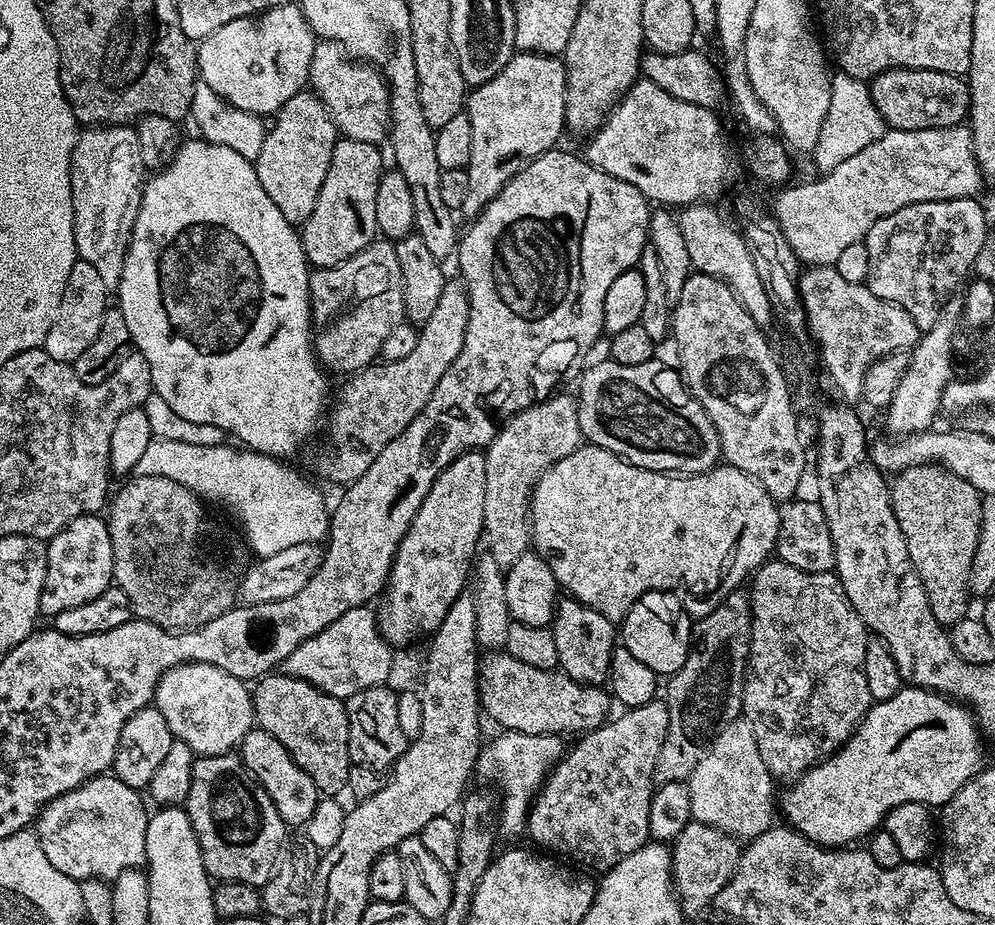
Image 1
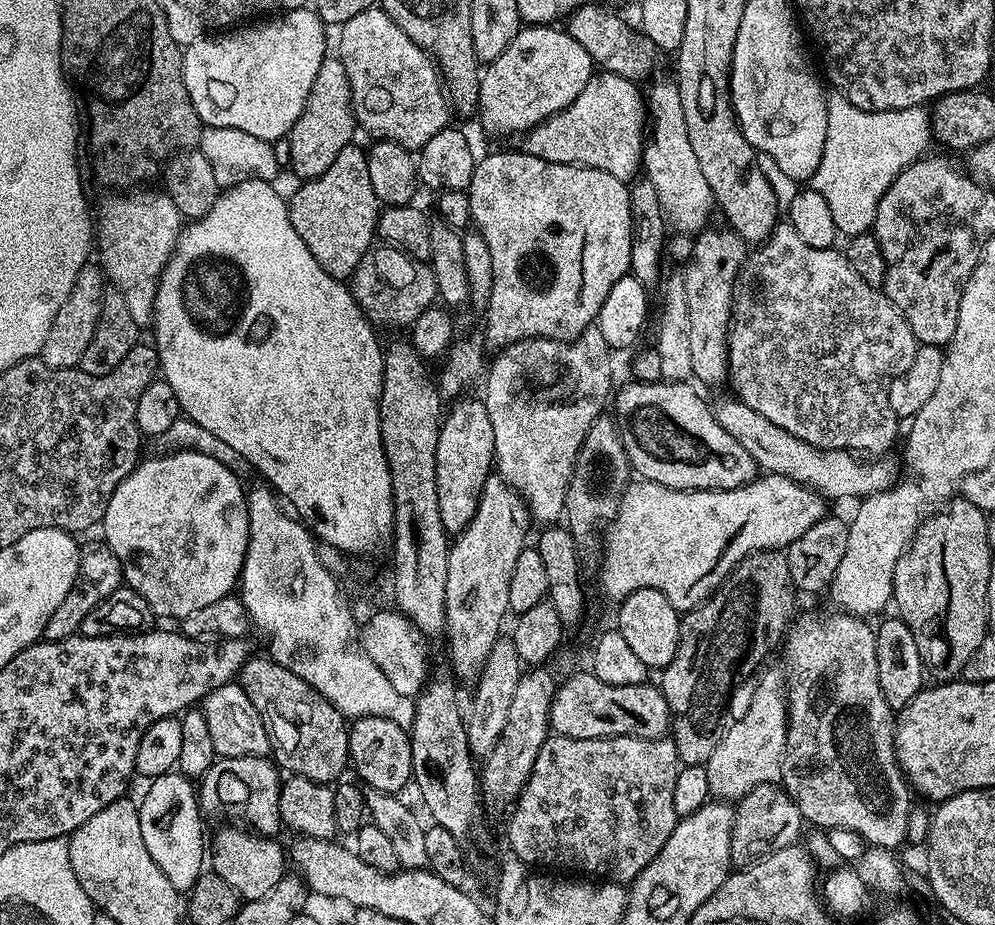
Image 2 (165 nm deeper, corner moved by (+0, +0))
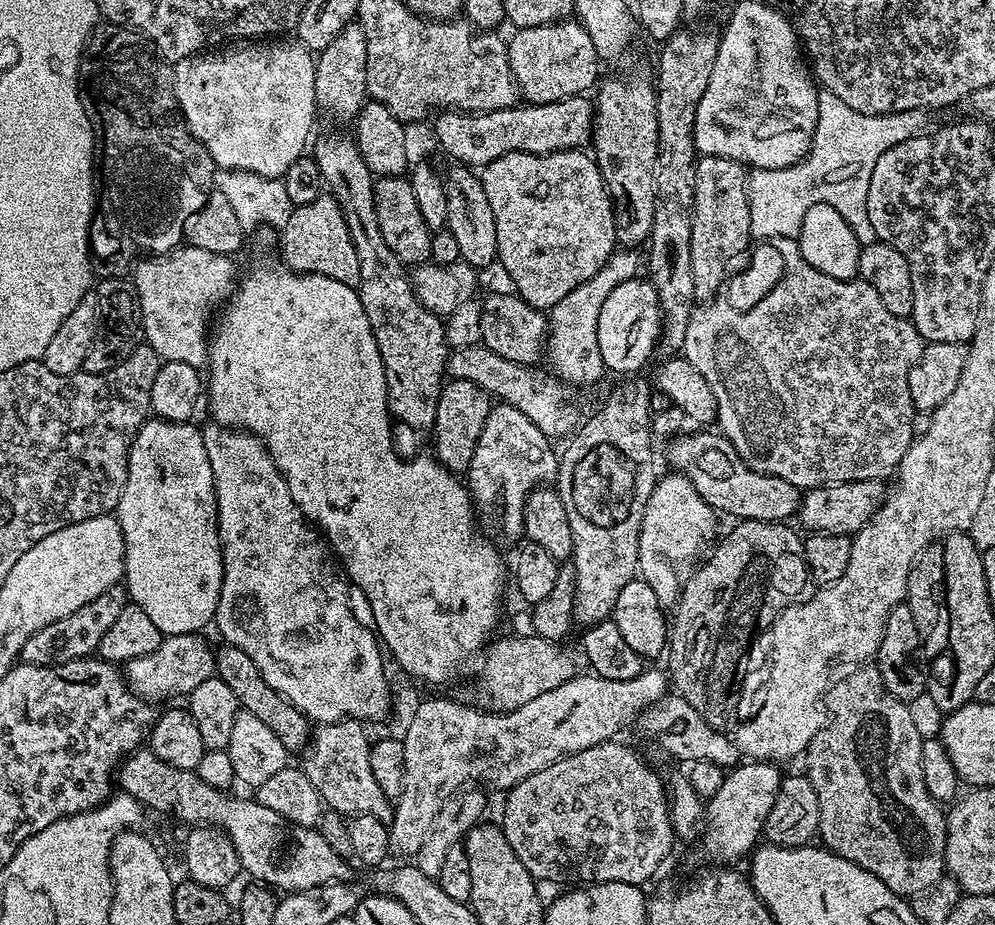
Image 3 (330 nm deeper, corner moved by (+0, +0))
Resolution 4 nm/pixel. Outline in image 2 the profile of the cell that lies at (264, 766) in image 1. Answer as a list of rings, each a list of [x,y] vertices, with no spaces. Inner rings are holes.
[[[221,756],[198,780],[200,811],[220,822],[247,826],[253,833],[269,838],[281,831],[280,785],[282,772],[268,756]]]

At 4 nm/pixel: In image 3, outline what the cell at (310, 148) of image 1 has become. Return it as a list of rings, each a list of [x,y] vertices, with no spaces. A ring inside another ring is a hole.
[[[353,22],[345,26],[342,34],[326,46],[314,60],[314,94],[316,107],[321,113],[333,116],[336,120],[355,121],[368,96],[366,82],[366,34],[360,29],[359,23]]]

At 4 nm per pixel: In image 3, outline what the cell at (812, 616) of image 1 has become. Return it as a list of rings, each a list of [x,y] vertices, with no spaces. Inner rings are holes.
[[[865,662],[853,667],[849,672],[852,673],[845,678],[844,684],[833,683],[829,687],[826,693],[827,720],[825,726],[822,730],[818,730],[818,734],[814,734],[806,753],[806,759],[808,759],[806,775],[809,782],[814,786],[814,794],[818,794],[818,806],[820,807],[818,836],[819,839],[824,839],[821,841],[823,847],[827,848],[828,851],[862,866],[862,870],[866,870],[882,882],[886,882],[886,886],[890,886],[890,890],[894,890],[894,894],[911,898],[914,894],[918,894],[918,890],[926,890],[926,886],[937,884],[945,875],[944,855],[946,854],[948,817],[941,802],[932,798],[929,791],[926,790],[925,779],[922,778],[922,744],[925,737],[920,734],[920,728],[916,725],[911,710],[908,709],[911,707],[905,701],[894,698],[894,694],[890,694],[886,690],[886,686],[882,682],[882,674],[875,663]]]

